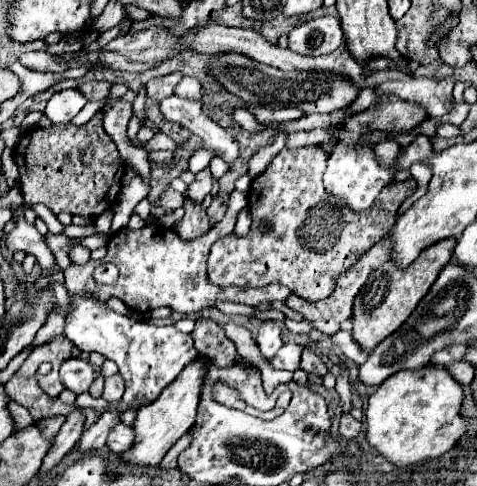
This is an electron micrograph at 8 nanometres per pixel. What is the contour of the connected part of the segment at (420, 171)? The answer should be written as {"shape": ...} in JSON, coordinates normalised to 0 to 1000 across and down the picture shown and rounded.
{"shape":[[[868,340],[860,356],[864,356],[864,364],[876,372],[876,385],[872,385],[872,393],[868,393],[868,397],[839,422],[834,442],[851,438],[855,422],[868,422],[881,405],[893,401],[893,393],[897,393],[897,372],[901,372],[901,364],[906,364],[906,348],[897,348],[897,340]]]}

